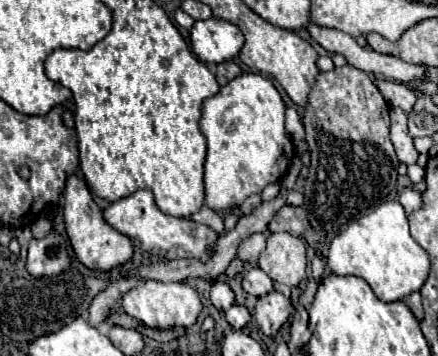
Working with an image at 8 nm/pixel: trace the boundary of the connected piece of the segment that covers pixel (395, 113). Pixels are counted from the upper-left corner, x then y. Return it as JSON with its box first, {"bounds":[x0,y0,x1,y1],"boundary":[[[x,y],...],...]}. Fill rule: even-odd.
{"bounds":[391,108,419,166],"boundary":[[[391,108],[391,142],[395,146],[399,162],[411,166],[417,162],[419,152],[413,146],[413,138],[407,132],[407,114],[401,108]]]}

